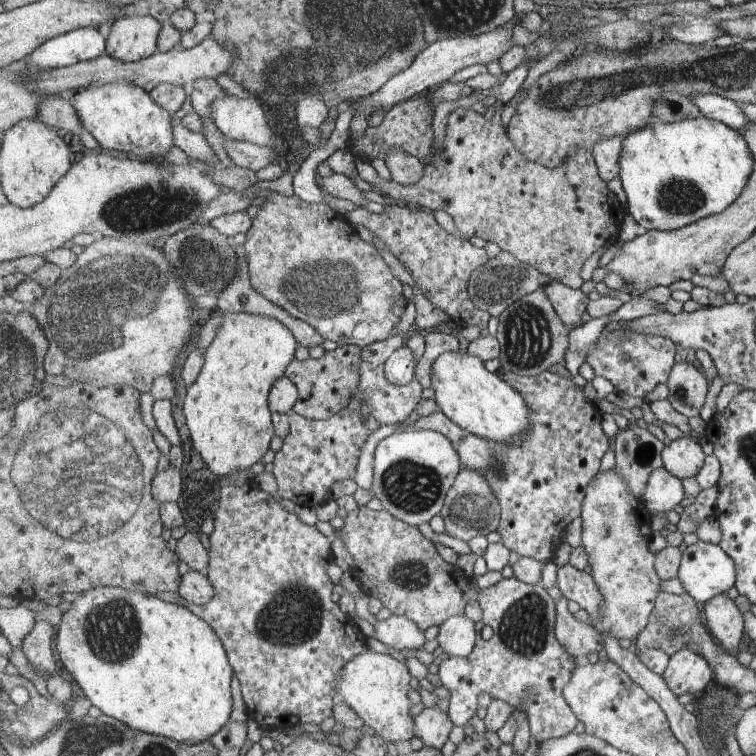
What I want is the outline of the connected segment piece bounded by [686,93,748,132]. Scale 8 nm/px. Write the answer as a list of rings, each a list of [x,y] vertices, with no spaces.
[[[717,93],[693,94],[686,97],[699,110],[701,116],[722,122],[738,132],[745,130],[747,116],[739,110],[739,105],[735,101],[723,98]]]

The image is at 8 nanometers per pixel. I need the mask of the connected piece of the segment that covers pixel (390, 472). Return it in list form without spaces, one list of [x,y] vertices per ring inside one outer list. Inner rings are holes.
[[[414,428],[397,430],[378,443],[374,450],[372,491],[383,508],[399,520],[411,526],[421,526],[431,522],[437,514],[441,514],[446,504],[447,495],[453,488],[456,478],[463,467],[458,449],[441,432],[435,430]]]

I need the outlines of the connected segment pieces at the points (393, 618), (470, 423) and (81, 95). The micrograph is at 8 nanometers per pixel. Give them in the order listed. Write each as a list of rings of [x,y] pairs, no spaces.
[[[392,614],[387,620],[377,620],[373,637],[391,649],[419,650],[427,641],[423,633],[417,622]]]
[[[468,351],[441,354],[432,370],[435,401],[455,424],[487,441],[512,446],[522,444],[531,431],[531,408],[526,398],[502,377],[501,372],[489,372],[484,361]]]
[[[131,82],[93,84],[69,95],[69,99],[81,118],[83,128],[109,151],[129,152],[138,158],[162,160],[173,148],[175,117],[161,108],[143,87]]]

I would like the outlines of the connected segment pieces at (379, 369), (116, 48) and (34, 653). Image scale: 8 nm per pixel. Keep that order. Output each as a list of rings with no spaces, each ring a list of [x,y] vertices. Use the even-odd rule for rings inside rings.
[[[395,334],[389,340],[377,341],[369,346],[362,347],[363,362],[361,362],[361,384],[359,384],[359,392],[355,396],[355,400],[348,406],[350,410],[359,411],[363,404],[367,404],[371,415],[375,416],[381,425],[397,424],[400,426],[401,422],[405,422],[413,410],[419,406],[421,402],[421,394],[423,394],[424,386],[415,379],[406,385],[395,386],[387,377],[384,370],[385,363],[396,350],[403,348],[406,344],[406,336],[402,334]]]
[[[153,12],[144,16],[121,17],[113,22],[106,38],[106,52],[126,63],[151,58],[158,50],[163,17]]]
[[[38,620],[33,632],[23,640],[20,646],[33,669],[41,675],[48,677],[58,673],[57,660],[53,652],[57,627],[49,622]]]

